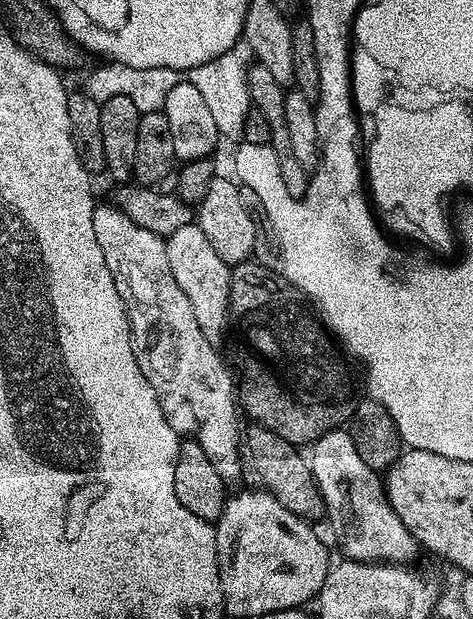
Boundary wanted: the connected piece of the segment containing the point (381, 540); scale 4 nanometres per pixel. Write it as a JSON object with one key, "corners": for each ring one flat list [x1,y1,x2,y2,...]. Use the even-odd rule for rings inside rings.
{"corners":[[344,429,326,433,311,444,310,451,312,475,324,499,326,519,332,522,332,531,345,551,343,554,349,559,387,561,397,565,412,561,408,559,416,555,416,539,392,508,381,476,358,457,351,434]]}

